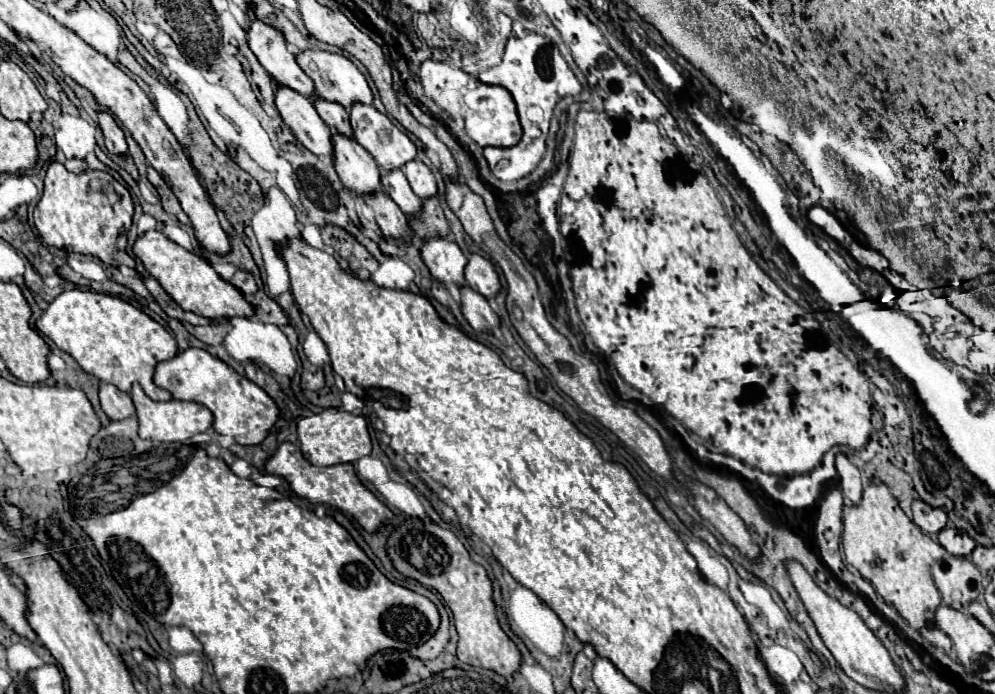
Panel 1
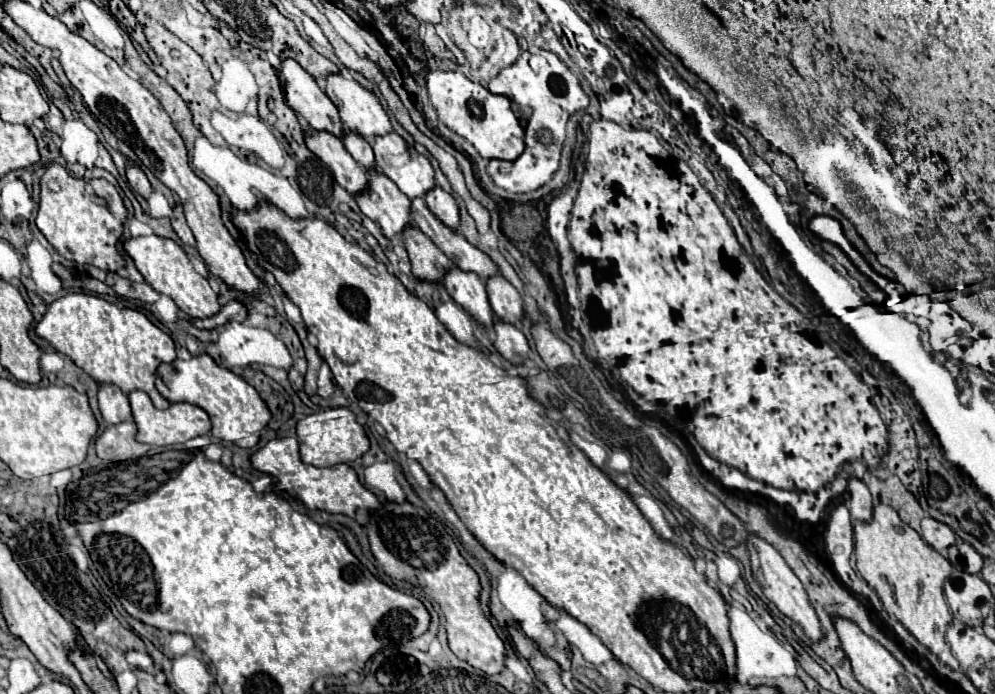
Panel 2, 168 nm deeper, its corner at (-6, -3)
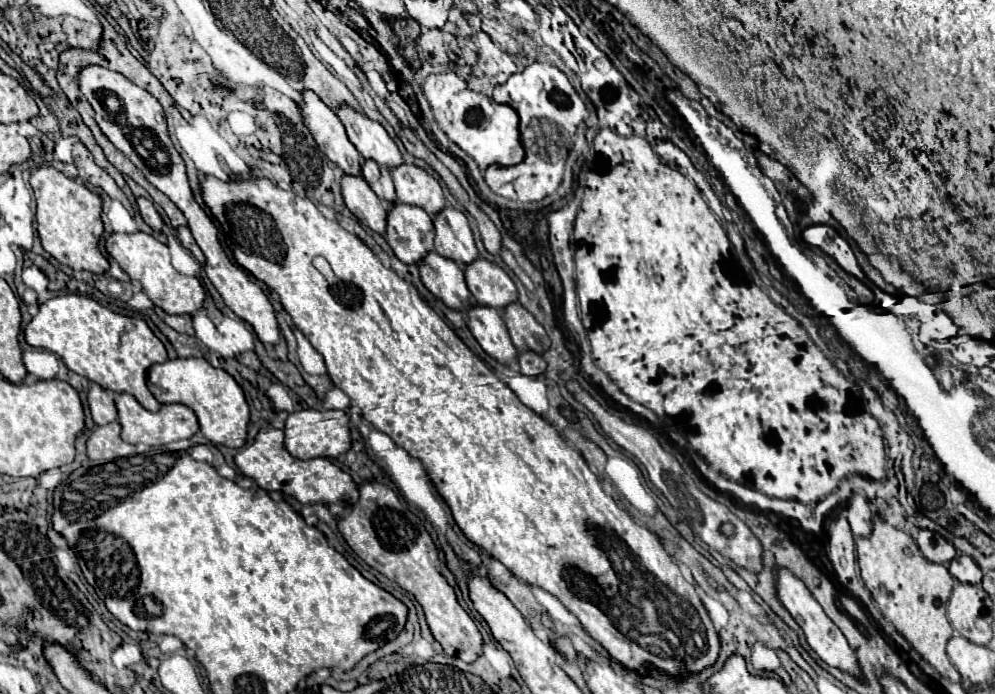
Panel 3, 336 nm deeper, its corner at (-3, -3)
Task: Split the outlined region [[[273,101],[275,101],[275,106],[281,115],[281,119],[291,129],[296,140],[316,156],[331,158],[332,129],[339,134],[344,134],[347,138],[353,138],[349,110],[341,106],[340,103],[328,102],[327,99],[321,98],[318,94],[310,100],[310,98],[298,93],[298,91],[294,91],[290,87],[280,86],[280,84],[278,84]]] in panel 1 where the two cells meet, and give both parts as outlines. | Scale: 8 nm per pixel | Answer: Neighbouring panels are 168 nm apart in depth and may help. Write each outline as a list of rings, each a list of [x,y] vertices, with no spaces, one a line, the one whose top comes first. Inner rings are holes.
[[[278,84],[273,101],[284,124],[304,148],[316,156],[331,158],[332,129],[319,117],[310,98]]]
[[[318,94],[315,95],[315,98],[312,98],[311,103],[326,125],[329,125],[339,134],[344,134],[347,138],[353,138],[349,110],[341,106],[340,103],[328,102],[327,99],[321,98]]]

